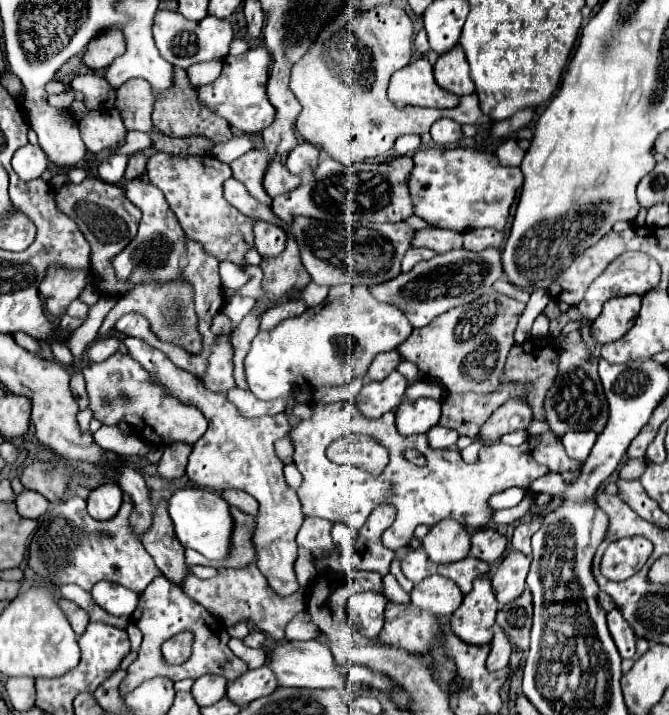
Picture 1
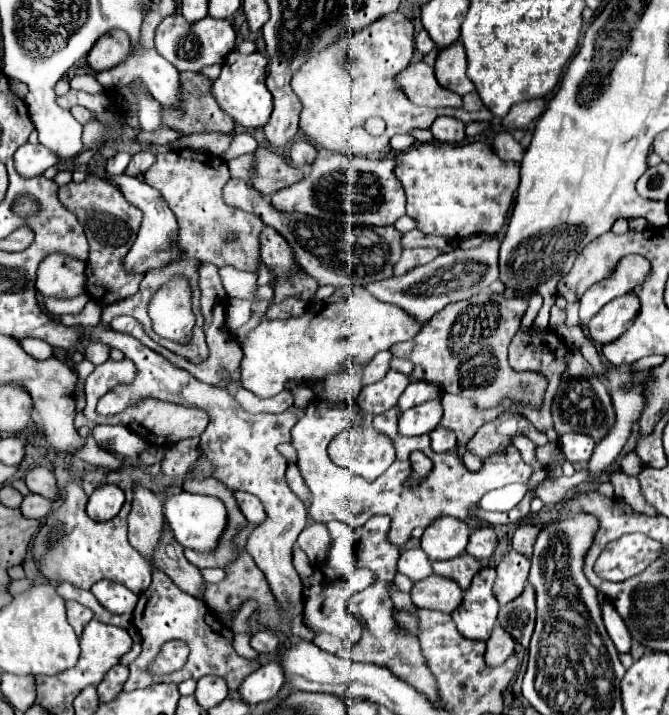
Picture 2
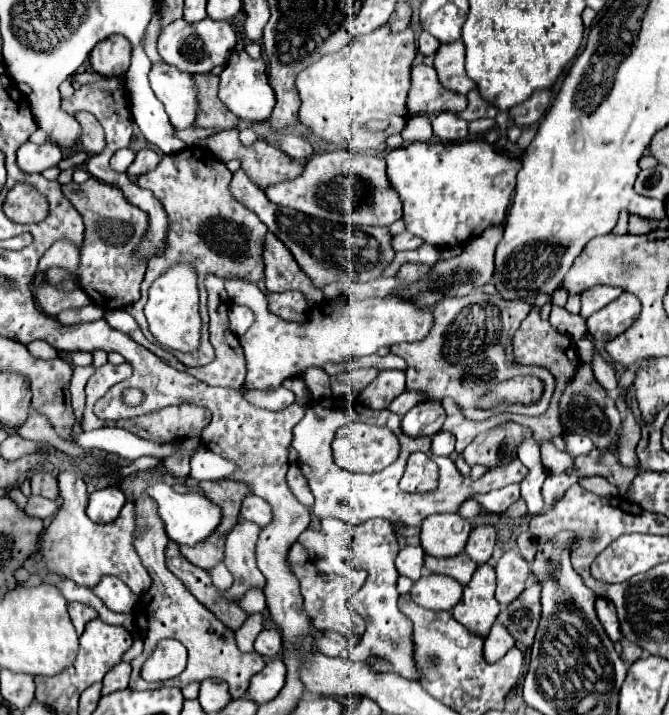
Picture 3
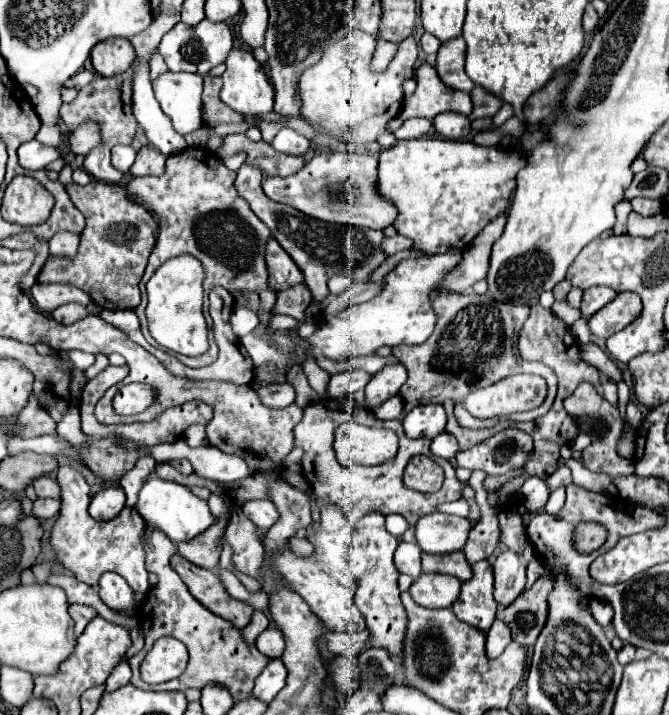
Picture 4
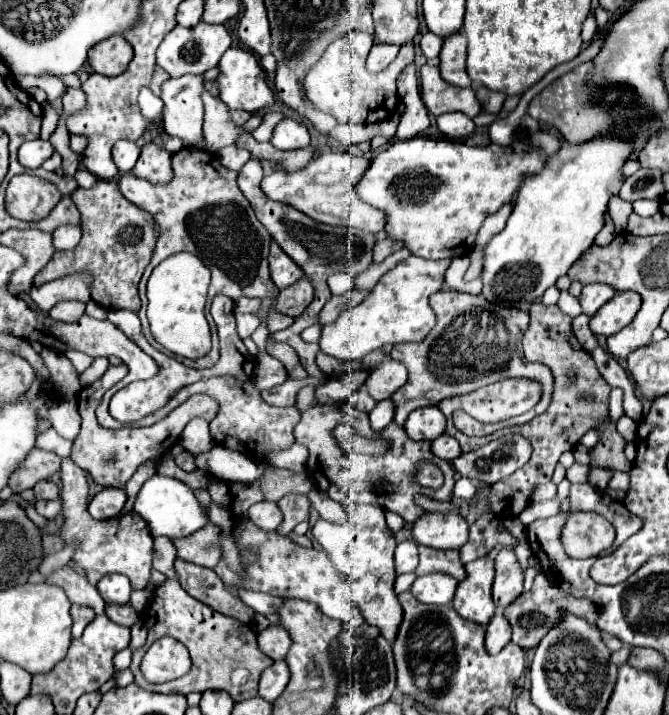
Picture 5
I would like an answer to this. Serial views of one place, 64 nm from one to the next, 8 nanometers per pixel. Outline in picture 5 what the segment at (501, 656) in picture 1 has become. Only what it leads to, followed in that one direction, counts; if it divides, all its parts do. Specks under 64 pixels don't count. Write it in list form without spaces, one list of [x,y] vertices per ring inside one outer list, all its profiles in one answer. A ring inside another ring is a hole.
[[[498,612],[492,616],[488,630],[486,630],[486,650],[490,654],[500,652],[510,642],[510,624],[508,620]]]

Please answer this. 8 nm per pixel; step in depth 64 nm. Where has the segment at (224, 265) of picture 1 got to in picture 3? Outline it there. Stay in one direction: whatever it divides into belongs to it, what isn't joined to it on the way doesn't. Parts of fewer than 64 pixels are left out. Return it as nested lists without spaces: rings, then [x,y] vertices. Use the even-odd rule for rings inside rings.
[[[232,278],[226,282],[226,292],[232,298],[232,302],[248,306],[256,316],[252,330],[248,330],[240,338],[248,364],[244,388],[250,390],[278,388],[286,378],[304,374],[308,366],[322,366],[326,362],[346,362],[350,358],[374,354],[382,346],[392,346],[400,342],[420,342],[422,338],[426,338],[434,322],[432,310],[416,306],[412,298],[388,296],[388,298],[348,300],[340,308],[322,304],[318,308],[312,308],[306,324],[298,324],[298,322],[286,322],[270,314],[266,296],[252,282]]]

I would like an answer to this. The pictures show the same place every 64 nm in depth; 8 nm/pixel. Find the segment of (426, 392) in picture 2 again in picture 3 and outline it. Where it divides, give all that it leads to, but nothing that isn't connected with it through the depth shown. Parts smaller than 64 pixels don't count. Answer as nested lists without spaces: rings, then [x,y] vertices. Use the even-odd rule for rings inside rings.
[[[404,392],[404,394],[396,396],[386,410],[388,410],[388,412],[394,412],[394,414],[398,414],[398,416],[404,416],[404,414],[406,414],[414,404],[418,404],[420,400],[422,400],[422,398],[420,398],[416,392]]]

